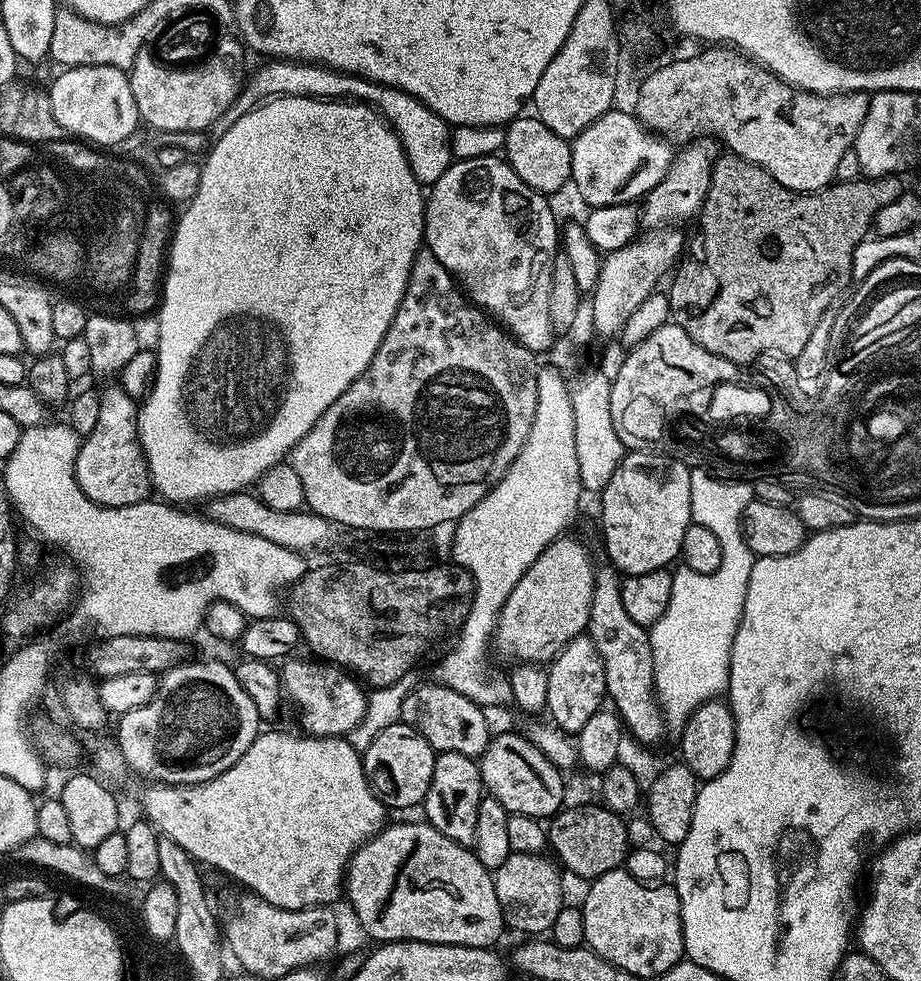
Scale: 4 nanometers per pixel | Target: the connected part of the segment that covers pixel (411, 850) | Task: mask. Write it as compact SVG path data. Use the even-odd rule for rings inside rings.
M430 823L391 824L381 828L361 848L356 849L348 861L342 888L361 930L373 936L376 942L417 940L427 944L492 948L495 940L506 932L506 925L502 906L498 906L498 894L494 890L490 869L478 862L472 848L464 848L446 838L446 834Z

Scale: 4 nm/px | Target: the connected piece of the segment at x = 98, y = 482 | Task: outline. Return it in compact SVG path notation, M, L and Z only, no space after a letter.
M112 386L100 397L98 423L88 436L81 439L80 447L76 449L76 485L84 491L86 498L104 508L137 504L149 495L148 466L144 463L144 451L140 449L140 439L136 436L137 411L133 397L125 394L119 386Z

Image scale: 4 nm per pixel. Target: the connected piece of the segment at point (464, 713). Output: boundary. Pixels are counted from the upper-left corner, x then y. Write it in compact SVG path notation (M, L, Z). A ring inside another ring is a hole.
M433 682L433 684L417 683L410 694L402 702L401 721L408 724L437 752L453 752L454 754L466 754L478 758L486 750L490 739L488 732L488 720L485 709L475 704L470 698L458 694L458 690L450 690L445 684Z

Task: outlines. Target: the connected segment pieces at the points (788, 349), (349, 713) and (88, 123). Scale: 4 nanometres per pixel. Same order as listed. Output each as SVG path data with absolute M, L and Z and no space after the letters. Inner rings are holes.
M731 154L717 155L712 162L712 177L710 178L710 190L706 194L704 204L698 213L700 220L700 244L696 244L690 251L677 263L671 273L670 281L672 285L666 288L670 310L672 311L671 323L682 326L710 354L718 354L738 366L744 366L755 361L765 354L779 354L784 358L803 357L809 351L812 337L817 335L820 319L824 316L824 311L836 300L836 295L843 290L847 284L853 283L852 263L854 262L854 250L859 244L873 231L874 221L878 210L882 206L890 206L902 194L900 188L901 177L893 174L891 176L873 176L871 178L861 178L858 180L842 180L827 184L825 188L819 188L817 192L795 192L786 186L782 186L764 168L759 168L749 160L743 160L740 156Z
M288 658L279 665L280 687L283 695L296 703L300 724L309 736L347 737L362 722L368 697L361 681L343 667L319 658L296 660Z
M110 66L63 69L48 88L47 96L58 124L73 137L93 145L118 146L140 125L137 102L134 101L129 75L121 68Z

